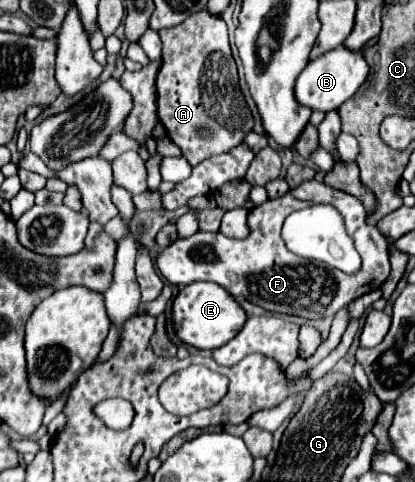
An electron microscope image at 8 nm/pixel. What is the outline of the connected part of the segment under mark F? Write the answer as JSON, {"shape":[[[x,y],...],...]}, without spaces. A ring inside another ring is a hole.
{"shape":[[[311,179],[279,199],[269,199],[267,203],[253,207],[247,219],[250,233],[245,239],[229,239],[221,233],[197,231],[187,239],[177,239],[165,251],[161,251],[157,257],[157,265],[161,275],[171,285],[183,287],[195,281],[213,281],[227,289],[231,295],[243,295],[245,299],[265,307],[267,311],[299,315],[305,319],[331,317],[357,297],[379,289],[385,281],[387,239],[379,233],[377,227],[369,227],[365,217],[365,207],[355,195],[349,195],[345,191],[327,187],[325,183]],[[315,203],[331,203],[333,207],[339,207],[339,213],[345,217],[347,231],[357,243],[359,255],[363,257],[363,267],[359,273],[347,275],[325,263],[297,257],[285,247],[281,239],[281,227],[285,217],[293,211],[311,207]]]}

